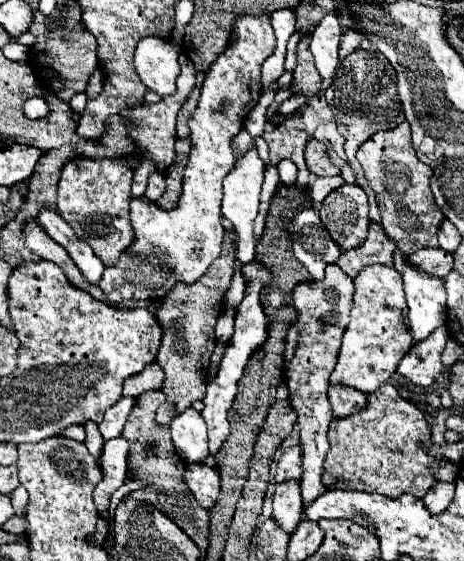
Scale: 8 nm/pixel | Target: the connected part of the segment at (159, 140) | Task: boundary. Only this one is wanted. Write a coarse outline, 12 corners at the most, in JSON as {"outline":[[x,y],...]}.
{"outline":[[179,56],[175,98],[123,116],[129,136],[165,170],[175,156],[175,118],[195,86],[195,68]]}

